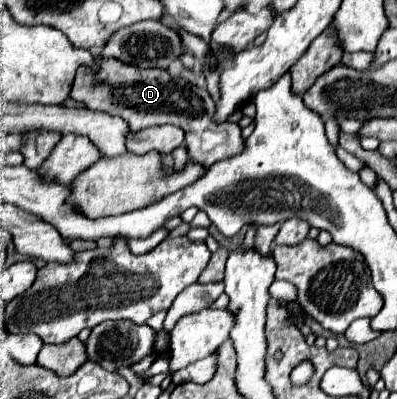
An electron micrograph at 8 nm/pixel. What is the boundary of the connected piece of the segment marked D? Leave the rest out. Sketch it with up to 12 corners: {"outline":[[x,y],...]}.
{"outline":[[98,60],[78,68],[72,100],[126,120],[172,124],[192,162],[242,152],[234,122],[214,124],[206,88]]}

